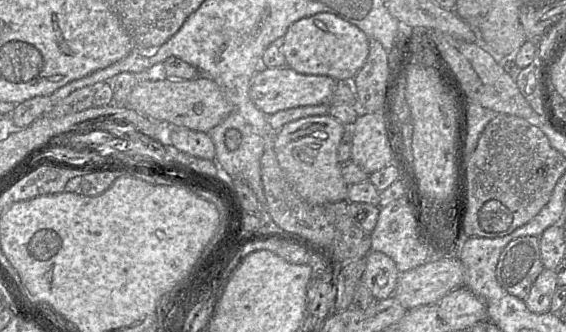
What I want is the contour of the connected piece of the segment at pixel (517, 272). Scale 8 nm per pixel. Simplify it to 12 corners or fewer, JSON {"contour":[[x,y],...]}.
{"contour":[[540,237],[503,249],[496,279],[525,300],[543,269]]}

